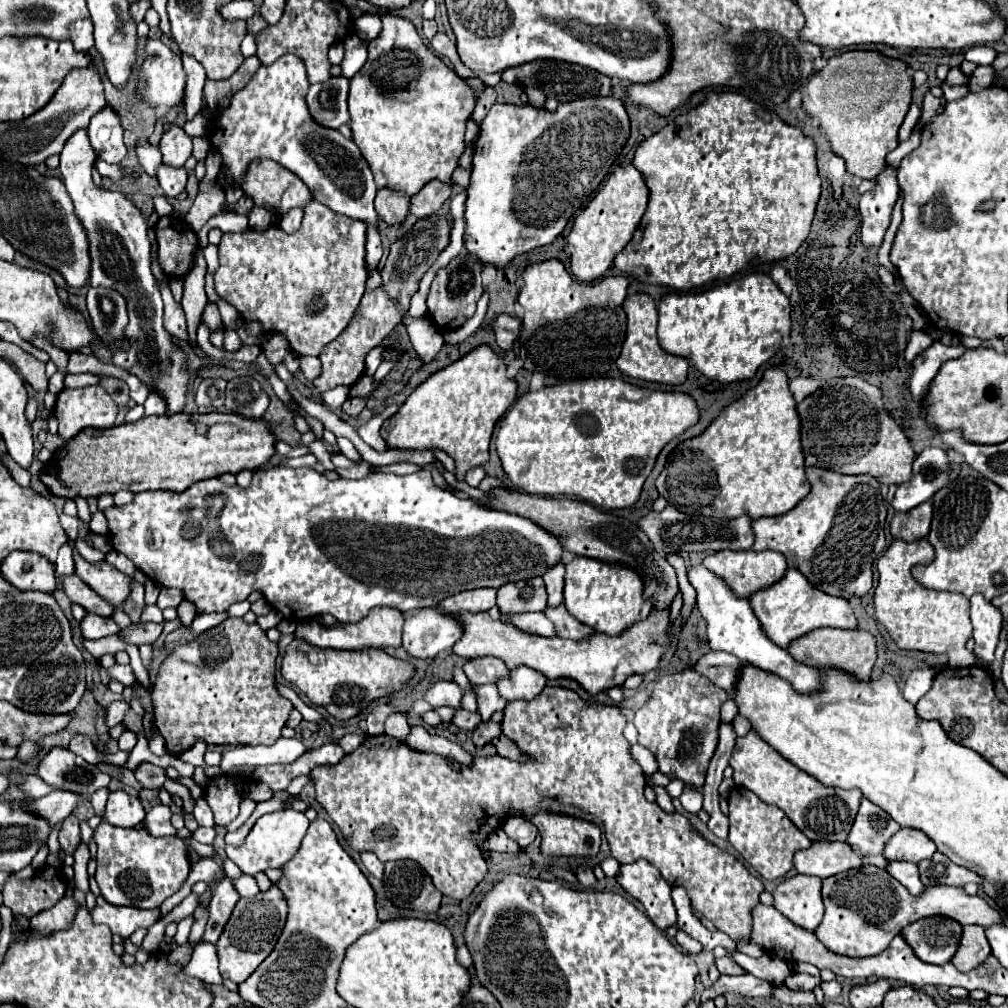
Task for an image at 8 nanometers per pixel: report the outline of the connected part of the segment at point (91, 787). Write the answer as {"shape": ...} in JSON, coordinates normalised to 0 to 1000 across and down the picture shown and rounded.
{"shape":[[[51,741],[45,749],[39,749],[37,769],[55,783],[64,785],[76,785],[84,791],[94,787],[100,781],[106,781],[110,771],[102,765],[98,765],[94,759],[86,757],[80,751],[70,747],[66,741]]]}

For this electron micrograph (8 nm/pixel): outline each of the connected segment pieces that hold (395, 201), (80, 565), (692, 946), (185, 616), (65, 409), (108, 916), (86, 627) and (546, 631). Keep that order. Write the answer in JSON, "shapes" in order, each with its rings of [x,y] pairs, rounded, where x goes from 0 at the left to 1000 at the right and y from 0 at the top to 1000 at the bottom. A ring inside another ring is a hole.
{"shapes":[[[[378,188],[374,189],[374,195],[372,195],[372,209],[376,217],[380,217],[384,223],[394,223],[394,221],[400,221],[400,217],[404,215],[406,201],[408,201],[408,195],[404,195],[402,191]]],[[[72,547],[72,555],[76,561],[76,570],[102,594],[108,594],[112,602],[120,602],[130,590],[130,572],[116,566],[108,559],[88,561],[76,547]]],[[[678,924],[672,926],[670,934],[672,934],[672,936],[674,936],[682,945],[686,945],[686,947],[688,947],[688,945],[695,945],[695,941],[697,941],[695,936],[691,936],[689,932],[686,932],[686,930],[684,930],[682,926],[678,926]]],[[[183,594],[176,603],[177,612],[183,621],[189,619],[195,610],[195,604],[192,599]],[[186,597],[186,598],[183,598]]],[[[90,382],[90,384],[80,384],[80,386],[64,384],[57,392],[57,398],[55,398],[55,404],[53,404],[53,412],[59,418],[59,434],[66,439],[78,428],[82,428],[86,424],[94,424],[94,426],[112,424],[114,414],[116,414],[116,402],[114,402],[114,398],[106,392],[106,388],[100,382]]],[[[96,890],[96,898],[90,904],[92,916],[108,918],[110,926],[122,932],[130,930],[136,922],[148,922],[160,910],[160,902],[134,902],[134,900],[114,900],[102,890]]],[[[92,608],[84,610],[78,616],[78,624],[80,624],[80,630],[84,634],[100,634],[100,632],[108,632],[108,630],[118,628],[118,622],[114,620],[112,614],[98,612],[98,610],[92,610]]],[[[513,608],[513,610],[503,610],[503,618],[509,618],[513,624],[523,626],[523,628],[533,628],[533,630],[551,630],[549,618],[541,614],[537,608]]]]}

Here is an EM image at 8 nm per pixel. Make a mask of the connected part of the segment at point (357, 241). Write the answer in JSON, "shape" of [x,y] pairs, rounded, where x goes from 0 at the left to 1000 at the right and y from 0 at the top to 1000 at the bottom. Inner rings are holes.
{"shape":[[[309,199],[307,205],[303,205],[303,215],[301,215],[299,225],[289,233],[281,231],[277,225],[267,225],[265,229],[247,227],[243,231],[221,231],[221,237],[217,241],[217,261],[219,261],[219,265],[213,271],[213,279],[215,279],[215,293],[221,299],[231,303],[243,318],[257,318],[257,320],[261,320],[263,328],[281,328],[285,332],[287,340],[289,340],[291,350],[313,352],[314,354],[318,350],[318,346],[324,340],[328,340],[344,324],[344,320],[348,318],[348,314],[350,314],[350,311],[352,311],[352,307],[358,299],[360,289],[362,289],[362,277],[364,277],[364,267],[362,267],[362,221],[358,221],[356,217],[346,217],[342,213],[334,213],[332,209],[326,209],[324,205],[316,207],[316,201]]]}

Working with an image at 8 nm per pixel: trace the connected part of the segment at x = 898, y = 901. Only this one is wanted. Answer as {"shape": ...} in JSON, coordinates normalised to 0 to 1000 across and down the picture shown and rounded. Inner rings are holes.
{"shape":[[[858,856],[846,864],[838,864],[834,868],[824,868],[816,872],[816,896],[818,910],[809,922],[811,932],[830,947],[842,949],[864,949],[882,938],[882,934],[896,924],[902,916],[936,908],[951,914],[953,918],[973,918],[985,920],[995,916],[991,904],[987,904],[975,890],[963,890],[953,880],[920,880],[916,890],[906,890],[890,872],[882,868],[882,864],[872,862],[864,856]]]}

